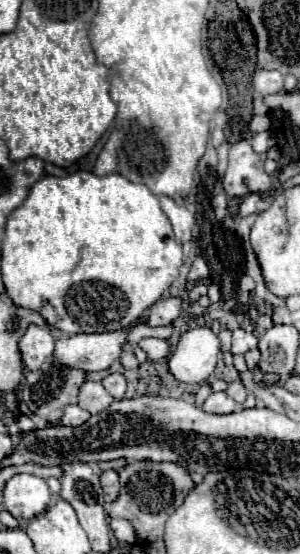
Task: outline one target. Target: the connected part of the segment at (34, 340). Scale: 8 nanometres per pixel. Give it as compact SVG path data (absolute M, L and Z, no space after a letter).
M30 324L20 340L22 362L28 370L38 370L54 354L54 338L46 328Z

